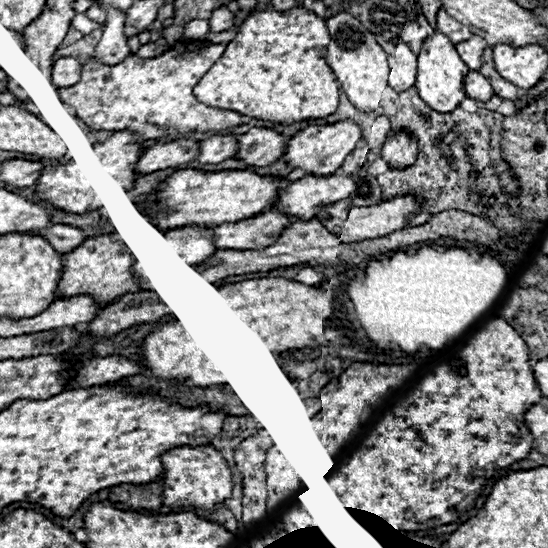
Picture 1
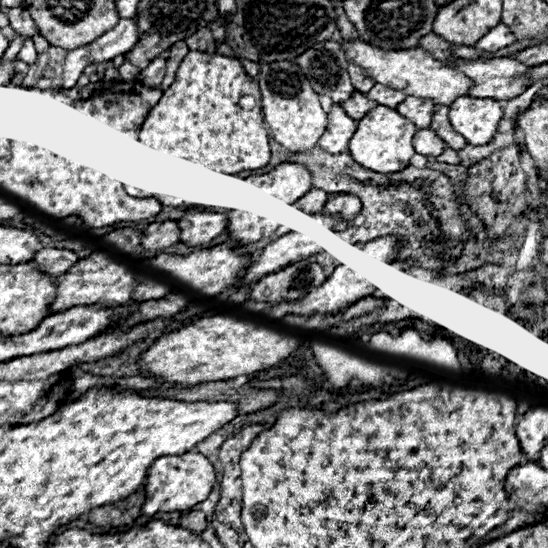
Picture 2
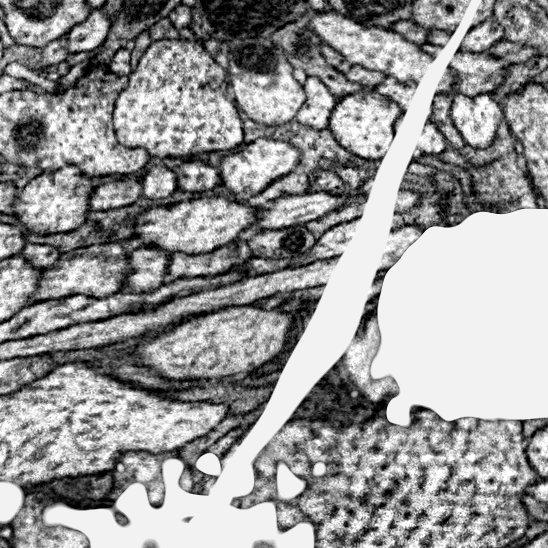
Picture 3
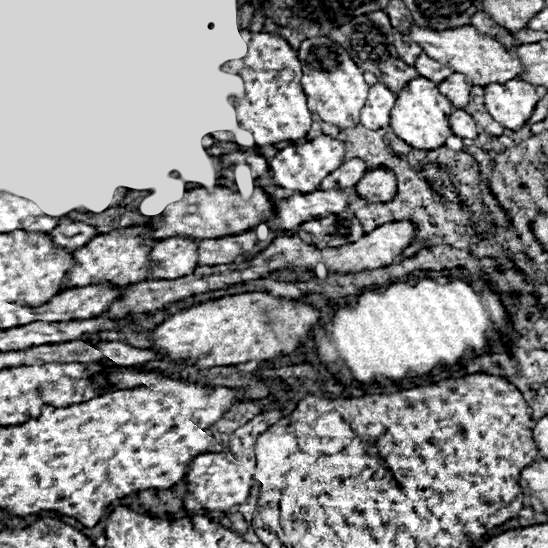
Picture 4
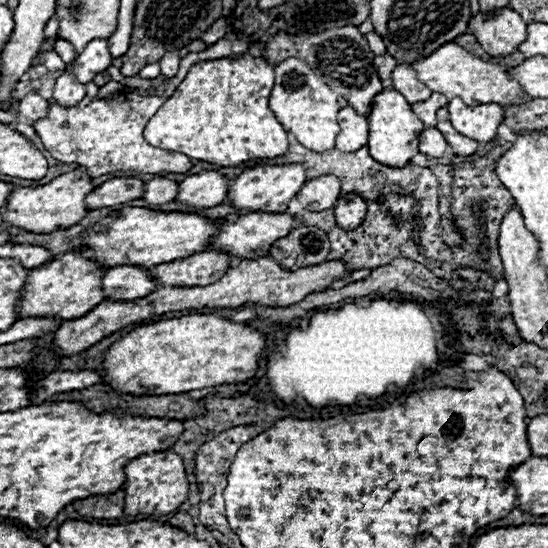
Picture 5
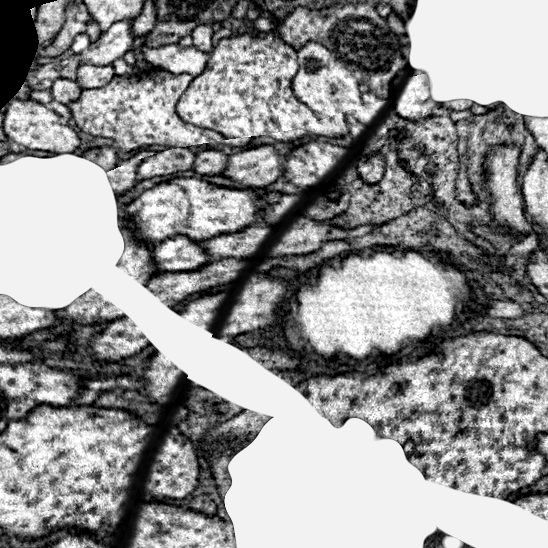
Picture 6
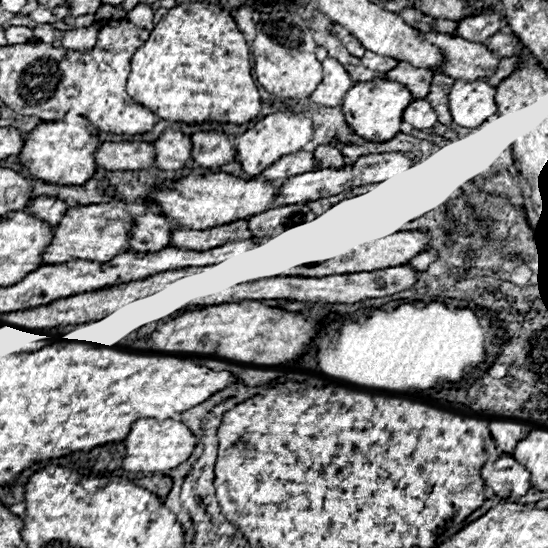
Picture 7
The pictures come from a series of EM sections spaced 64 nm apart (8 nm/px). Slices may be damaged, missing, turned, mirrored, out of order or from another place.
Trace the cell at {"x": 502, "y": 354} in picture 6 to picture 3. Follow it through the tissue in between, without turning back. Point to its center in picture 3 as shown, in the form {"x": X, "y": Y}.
{"x": 379, "y": 518}

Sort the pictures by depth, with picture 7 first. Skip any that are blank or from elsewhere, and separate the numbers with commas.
7, 3, 2, 4, 1, 5, 6

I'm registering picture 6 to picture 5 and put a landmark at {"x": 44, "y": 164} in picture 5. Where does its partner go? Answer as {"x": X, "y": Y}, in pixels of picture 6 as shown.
{"x": 75, "y": 137}

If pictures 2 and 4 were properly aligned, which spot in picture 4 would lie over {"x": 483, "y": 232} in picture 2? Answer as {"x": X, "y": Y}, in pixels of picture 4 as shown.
{"x": 516, "y": 219}

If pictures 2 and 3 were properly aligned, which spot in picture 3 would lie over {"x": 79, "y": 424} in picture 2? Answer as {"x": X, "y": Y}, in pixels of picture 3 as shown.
{"x": 42, "y": 403}

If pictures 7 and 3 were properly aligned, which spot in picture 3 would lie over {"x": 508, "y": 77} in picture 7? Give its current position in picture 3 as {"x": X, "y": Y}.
{"x": 507, "y": 85}

